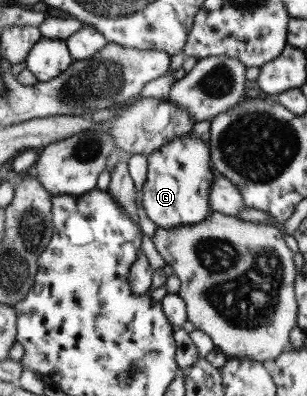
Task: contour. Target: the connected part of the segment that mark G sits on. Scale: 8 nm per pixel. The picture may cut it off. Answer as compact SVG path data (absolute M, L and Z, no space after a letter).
M186 134L154 151L148 156L149 169L143 187L143 206L148 217L159 225L172 229L194 225L213 213L211 193L215 172L210 157L210 139L204 140L194 134Z

